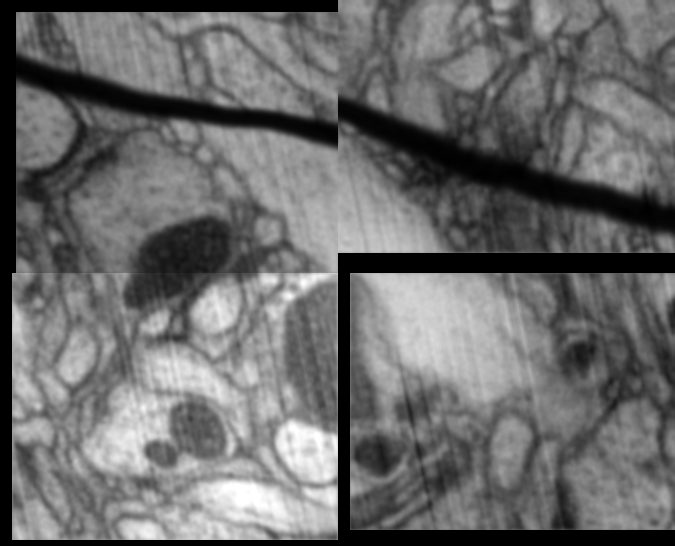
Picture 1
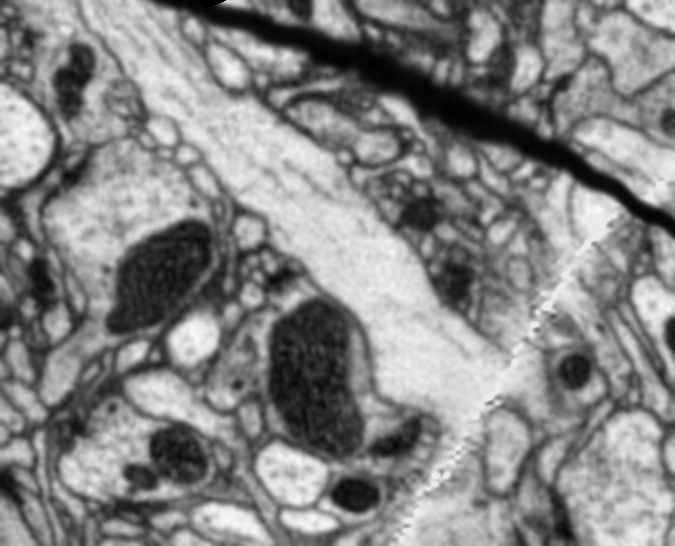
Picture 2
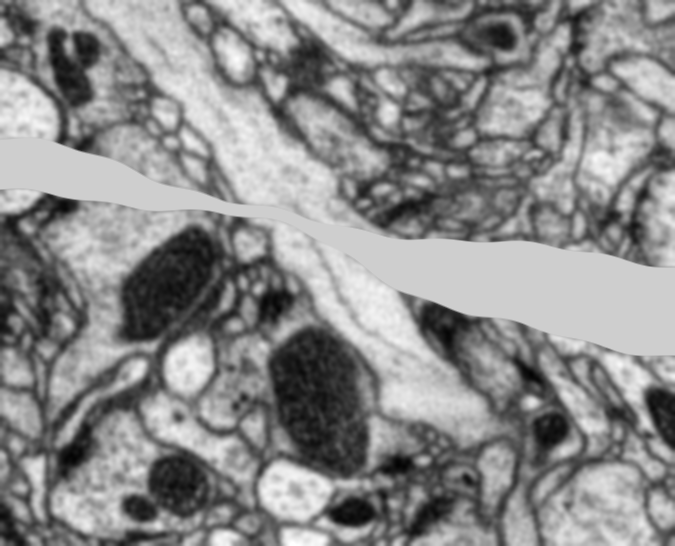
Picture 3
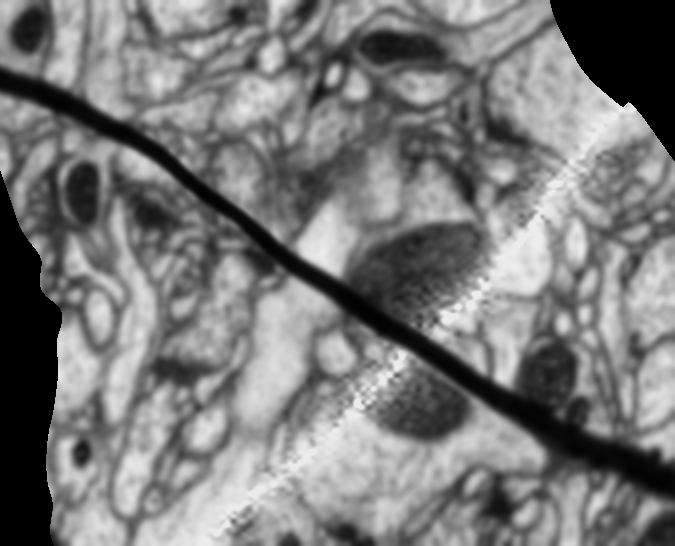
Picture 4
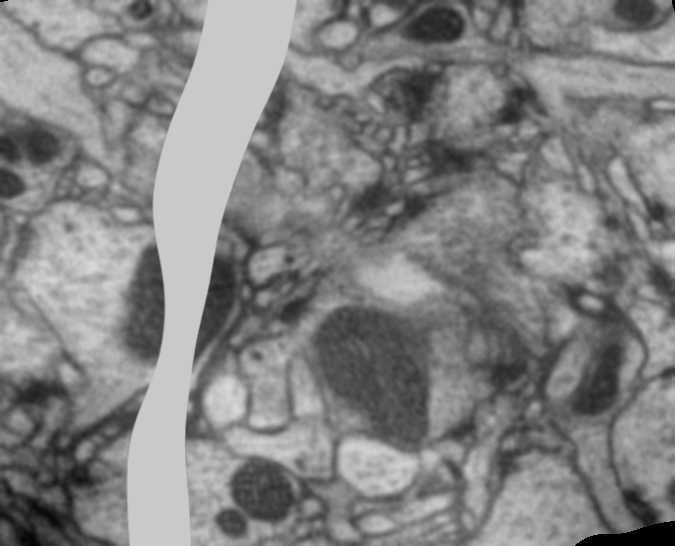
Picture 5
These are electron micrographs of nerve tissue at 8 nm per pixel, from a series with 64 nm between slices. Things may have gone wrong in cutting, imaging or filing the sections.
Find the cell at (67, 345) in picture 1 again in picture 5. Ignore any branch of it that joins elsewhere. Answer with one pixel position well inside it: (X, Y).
(121, 296)

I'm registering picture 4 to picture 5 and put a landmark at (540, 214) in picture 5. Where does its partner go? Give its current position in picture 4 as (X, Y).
(246, 127)

